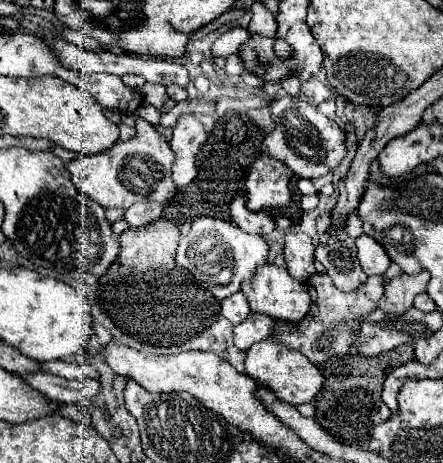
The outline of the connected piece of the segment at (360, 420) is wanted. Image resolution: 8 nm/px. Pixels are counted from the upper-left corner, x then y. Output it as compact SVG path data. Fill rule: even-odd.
M412 343L400 345L394 351L388 351L378 357L364 357L350 353L348 357L330 357L320 365L320 371L324 375L324 387L320 395L316 395L316 423L324 427L334 439L340 439L342 443L354 445L354 443L366 443L372 431L372 415L382 405L380 391L382 383L386 379L388 367L394 363L400 365L404 361L414 359L414 347Z

